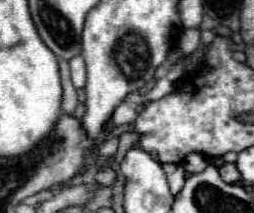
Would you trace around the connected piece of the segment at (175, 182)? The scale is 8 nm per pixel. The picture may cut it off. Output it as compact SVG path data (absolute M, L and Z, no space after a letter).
M164 164L162 168L164 168L166 176L168 176L170 192L176 196L182 190L182 184L184 184L184 168L180 164Z

